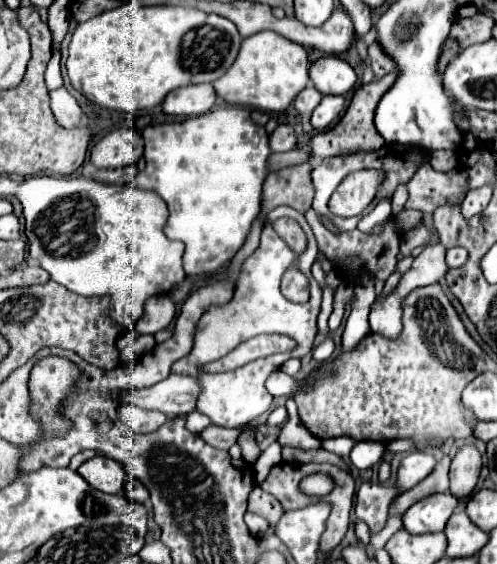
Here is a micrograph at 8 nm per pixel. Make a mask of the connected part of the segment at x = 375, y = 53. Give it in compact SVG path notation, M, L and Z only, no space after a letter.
M379 41L371 43L369 45L369 63L373 67L373 73L375 73L375 79L391 73L395 69L395 61L381 49Z

